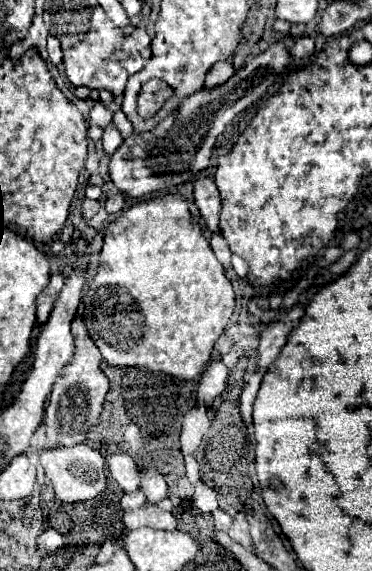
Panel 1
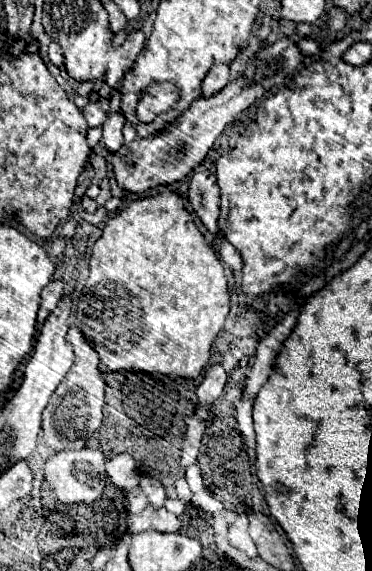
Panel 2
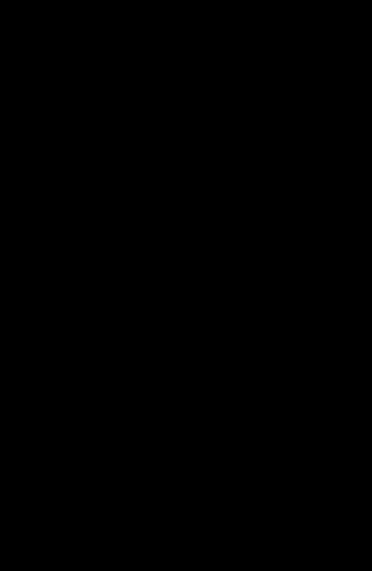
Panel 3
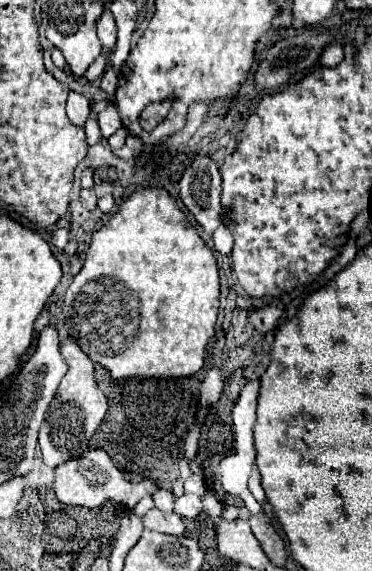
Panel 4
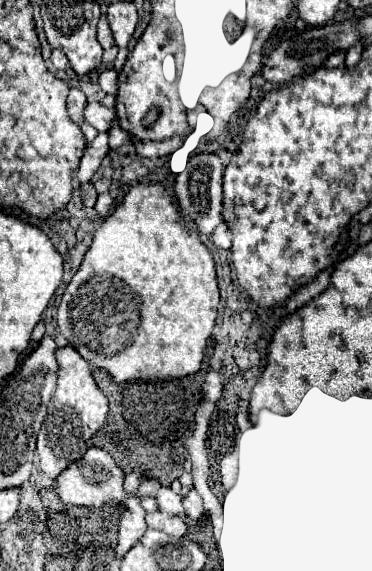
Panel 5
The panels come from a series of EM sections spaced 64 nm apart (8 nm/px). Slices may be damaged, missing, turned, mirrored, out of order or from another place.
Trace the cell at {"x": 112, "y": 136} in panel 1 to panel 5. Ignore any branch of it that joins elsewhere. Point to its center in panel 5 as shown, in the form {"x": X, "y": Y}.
{"x": 101, "y": 119}

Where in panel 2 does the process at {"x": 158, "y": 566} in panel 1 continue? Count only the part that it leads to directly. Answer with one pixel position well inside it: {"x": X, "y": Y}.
{"x": 154, "y": 557}

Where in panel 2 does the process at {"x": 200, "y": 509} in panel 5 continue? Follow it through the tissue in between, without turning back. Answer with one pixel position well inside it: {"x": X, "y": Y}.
{"x": 177, "y": 507}

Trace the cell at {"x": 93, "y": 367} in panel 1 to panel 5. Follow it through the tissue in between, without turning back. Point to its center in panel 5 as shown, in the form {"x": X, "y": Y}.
{"x": 78, "y": 410}

